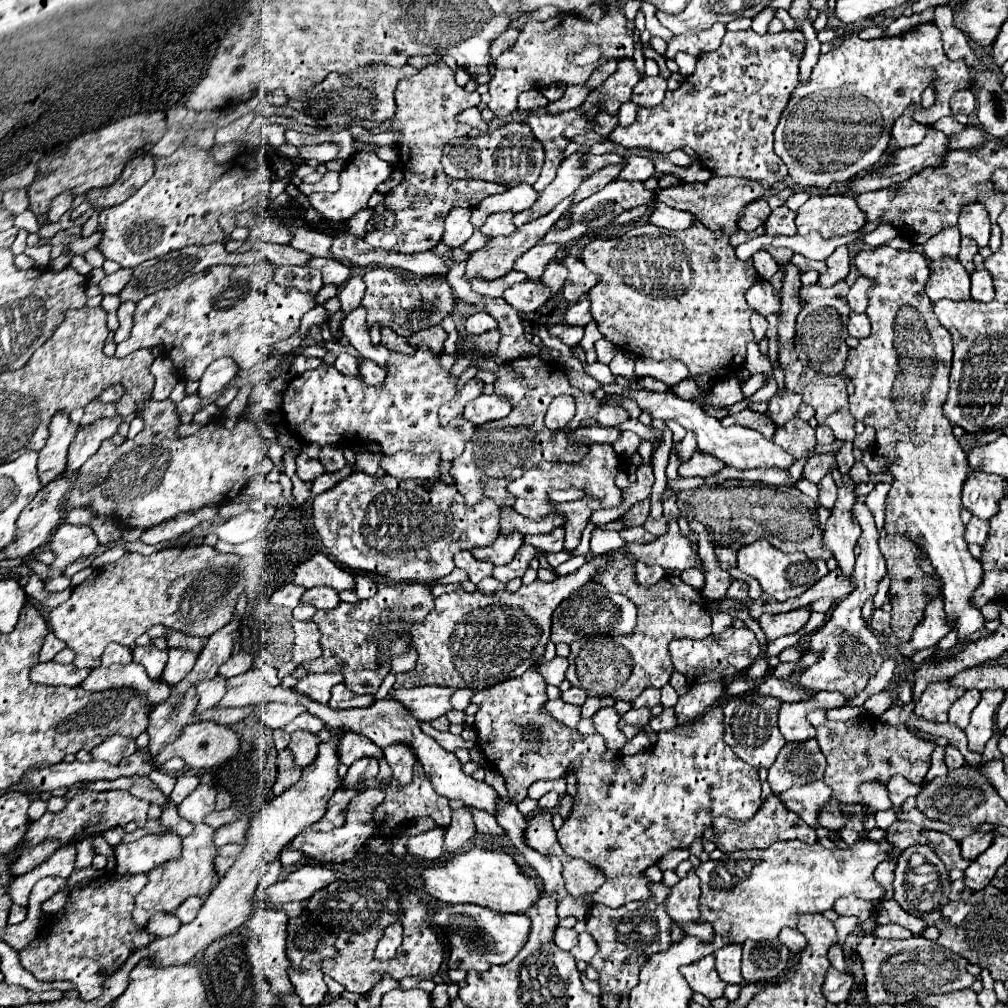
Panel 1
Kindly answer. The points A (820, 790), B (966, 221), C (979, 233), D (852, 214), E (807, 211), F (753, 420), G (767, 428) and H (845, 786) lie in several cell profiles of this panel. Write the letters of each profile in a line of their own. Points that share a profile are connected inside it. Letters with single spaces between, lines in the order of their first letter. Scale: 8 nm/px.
A
B C
D E
F G
H

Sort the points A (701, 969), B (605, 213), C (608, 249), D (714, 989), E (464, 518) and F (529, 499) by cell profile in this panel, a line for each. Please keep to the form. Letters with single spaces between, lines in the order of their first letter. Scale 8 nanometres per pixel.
A D
B
C
E
F

